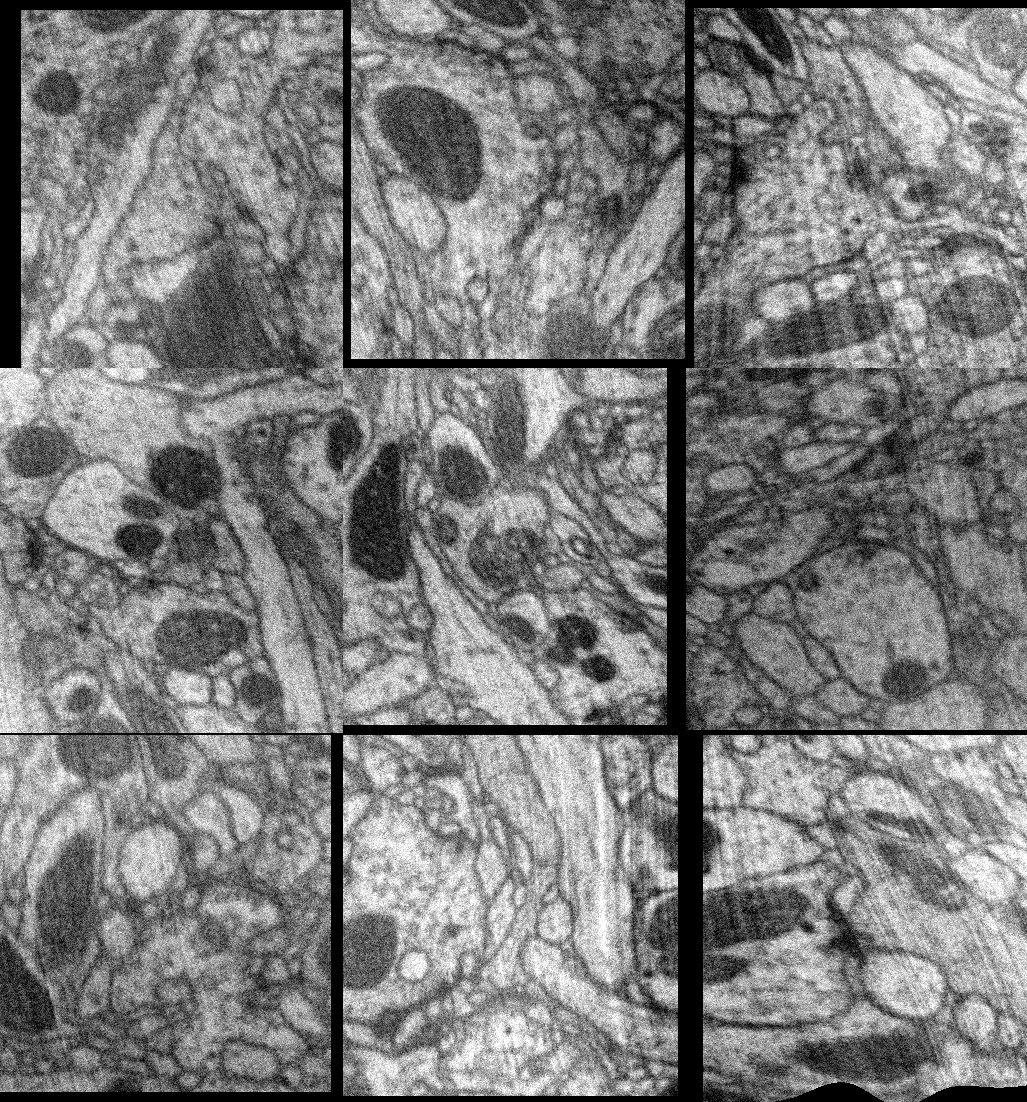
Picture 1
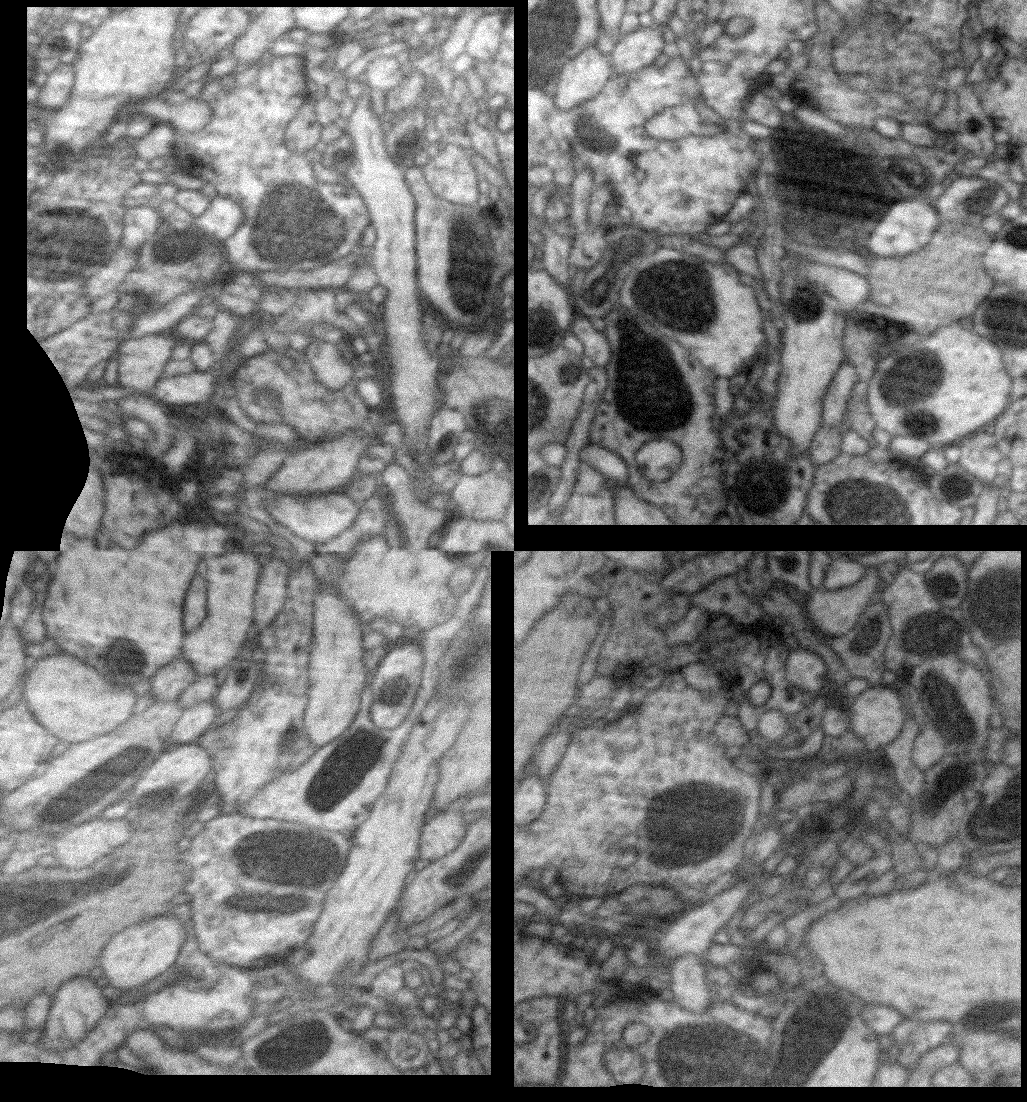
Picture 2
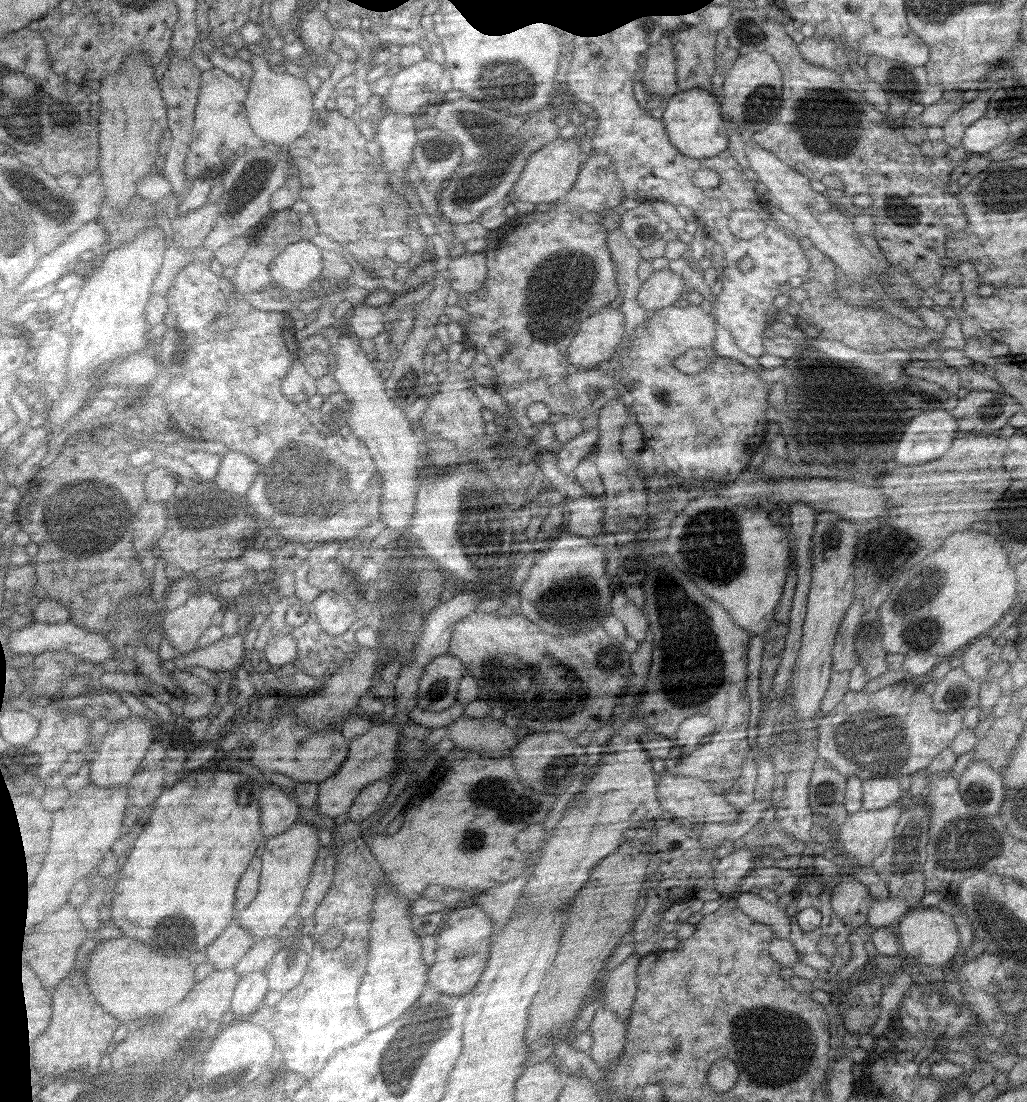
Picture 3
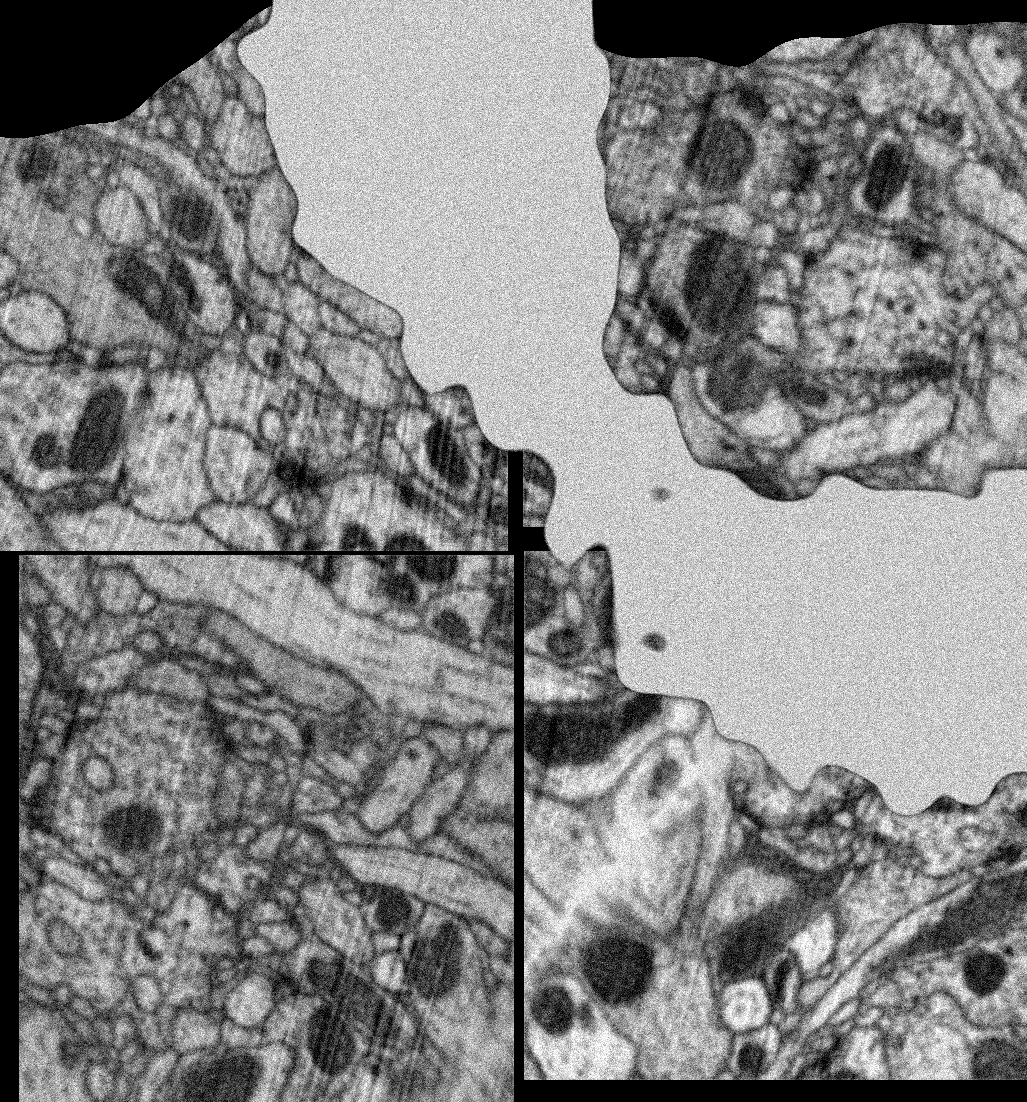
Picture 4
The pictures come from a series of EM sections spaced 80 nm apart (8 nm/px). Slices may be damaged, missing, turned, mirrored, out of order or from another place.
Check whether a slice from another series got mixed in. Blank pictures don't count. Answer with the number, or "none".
none

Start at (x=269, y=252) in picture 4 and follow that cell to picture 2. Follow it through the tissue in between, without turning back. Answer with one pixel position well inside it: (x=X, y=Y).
(x=71, y=699)

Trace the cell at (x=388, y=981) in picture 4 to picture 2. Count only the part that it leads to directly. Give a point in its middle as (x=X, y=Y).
(x=843, y=573)

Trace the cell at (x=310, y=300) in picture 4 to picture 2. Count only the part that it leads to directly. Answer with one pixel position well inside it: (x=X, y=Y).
(x=169, y=684)

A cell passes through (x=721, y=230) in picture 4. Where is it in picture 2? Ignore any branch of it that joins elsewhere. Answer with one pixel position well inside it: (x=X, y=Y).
(x=123, y=263)

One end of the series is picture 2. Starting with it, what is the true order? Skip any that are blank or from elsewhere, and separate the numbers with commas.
2, 3, 1, 4

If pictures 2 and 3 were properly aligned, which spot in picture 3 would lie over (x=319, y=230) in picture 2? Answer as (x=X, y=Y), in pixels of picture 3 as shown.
(x=324, y=483)

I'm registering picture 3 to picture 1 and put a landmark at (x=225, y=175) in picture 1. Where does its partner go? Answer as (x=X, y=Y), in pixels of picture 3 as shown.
(x=771, y=290)

